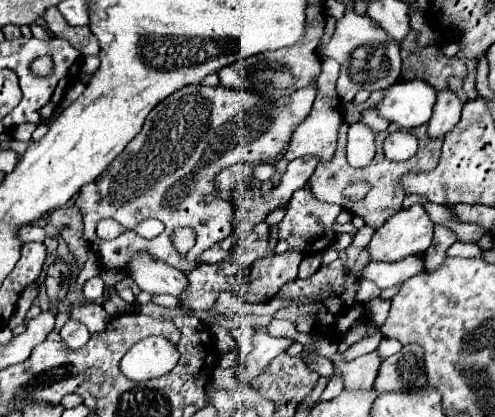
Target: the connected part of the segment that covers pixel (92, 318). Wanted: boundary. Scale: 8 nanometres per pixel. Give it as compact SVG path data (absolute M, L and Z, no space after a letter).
M79 304L79 306L73 306L71 310L71 316L81 320L91 334L101 334L105 332L105 326L109 322L109 314L103 310L103 306L99 304Z

